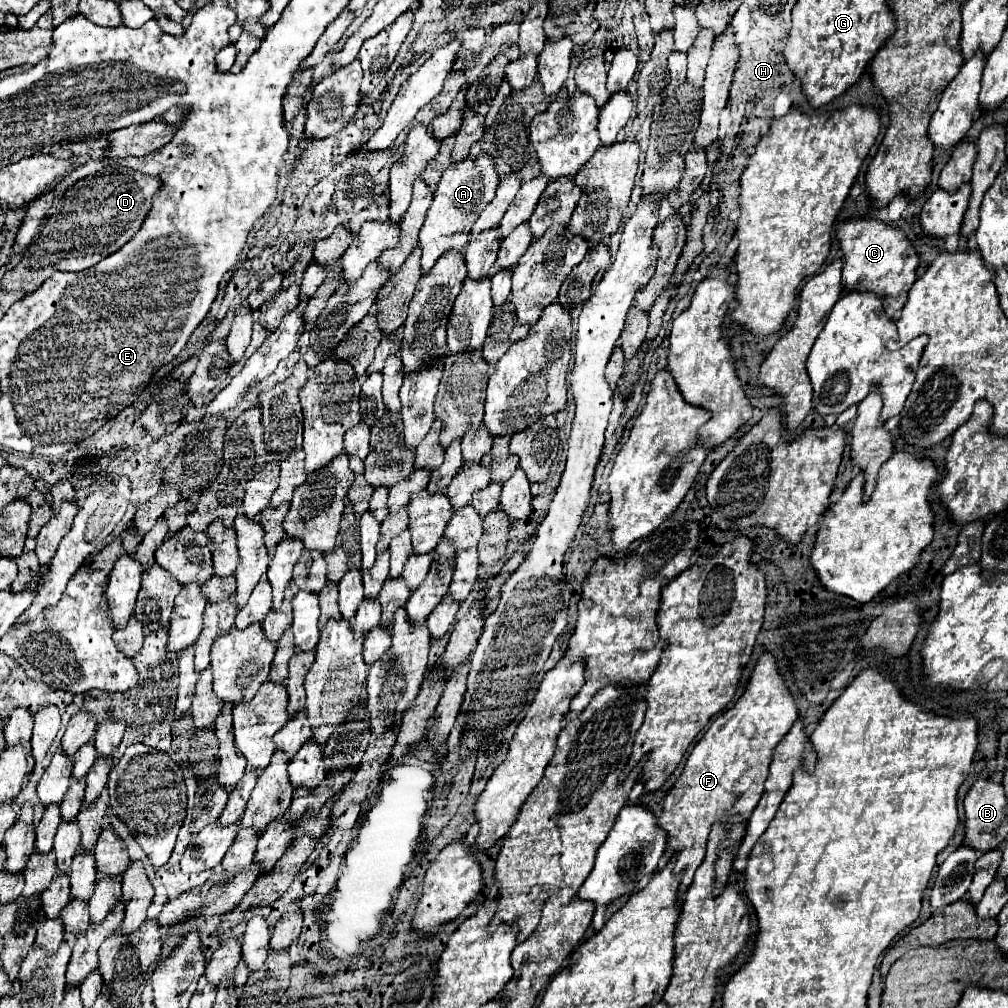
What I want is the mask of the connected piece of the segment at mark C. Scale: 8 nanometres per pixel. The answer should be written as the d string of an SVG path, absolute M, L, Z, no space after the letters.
M846 218L838 222L836 238L844 252L842 284L844 290L872 290L884 296L884 310L896 320L906 304L908 290L916 280L916 268L920 264L918 252L898 226L888 226L882 220L870 218Z

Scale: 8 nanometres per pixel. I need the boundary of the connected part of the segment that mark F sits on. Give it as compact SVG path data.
M772 652L760 654L744 694L696 742L680 778L664 800L660 826L668 832L668 850L676 854L676 874L682 872L680 894L692 884L694 872L704 860L710 826L730 814L750 818L764 792L774 748L788 734L796 718L798 704L780 674L778 660Z

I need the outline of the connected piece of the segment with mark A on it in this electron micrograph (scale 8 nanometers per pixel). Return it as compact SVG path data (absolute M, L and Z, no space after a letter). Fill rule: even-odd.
M480 156L476 160L470 160L470 158L462 160L458 164L452 164L442 174L440 184L434 192L434 200L428 208L426 222L418 234L418 246L422 250L420 266L424 274L432 270L432 266L444 252L452 252L452 250L460 252L466 246L468 232L478 220L480 212L492 202L496 186L498 186L498 176L494 168L494 160L490 156Z

